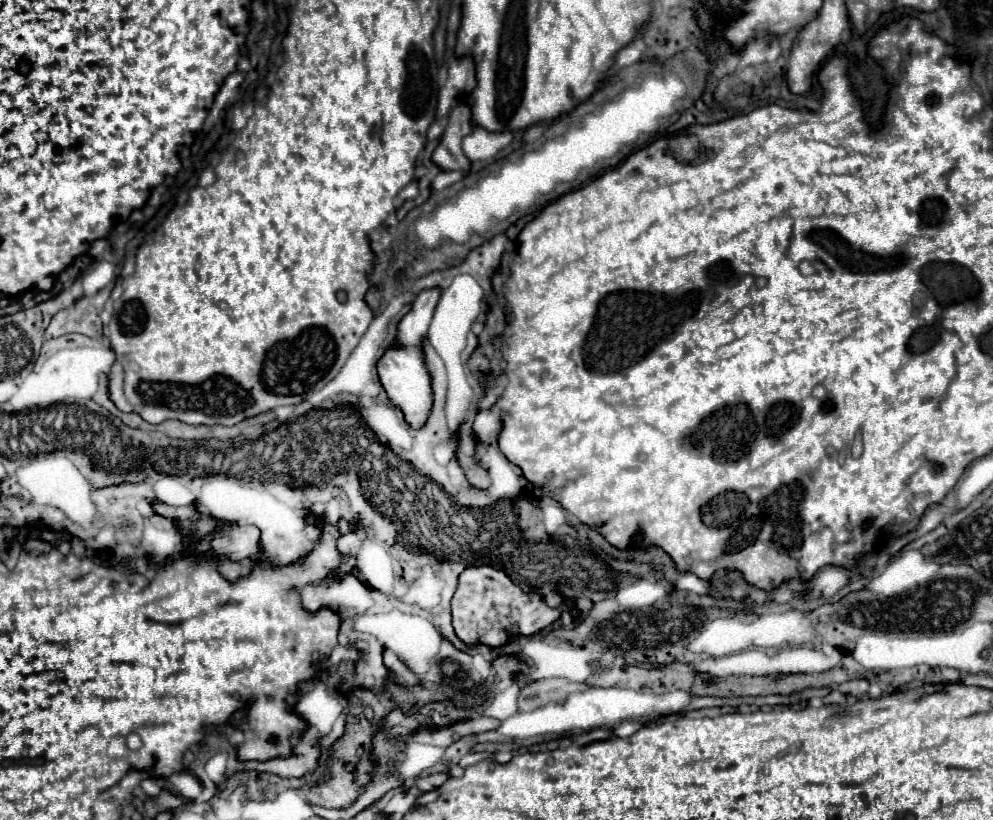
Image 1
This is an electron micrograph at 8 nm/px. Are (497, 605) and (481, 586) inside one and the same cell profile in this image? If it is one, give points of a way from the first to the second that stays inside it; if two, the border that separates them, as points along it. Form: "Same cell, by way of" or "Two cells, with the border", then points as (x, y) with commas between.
Same cell, by way of (498, 591), (483, 581)

